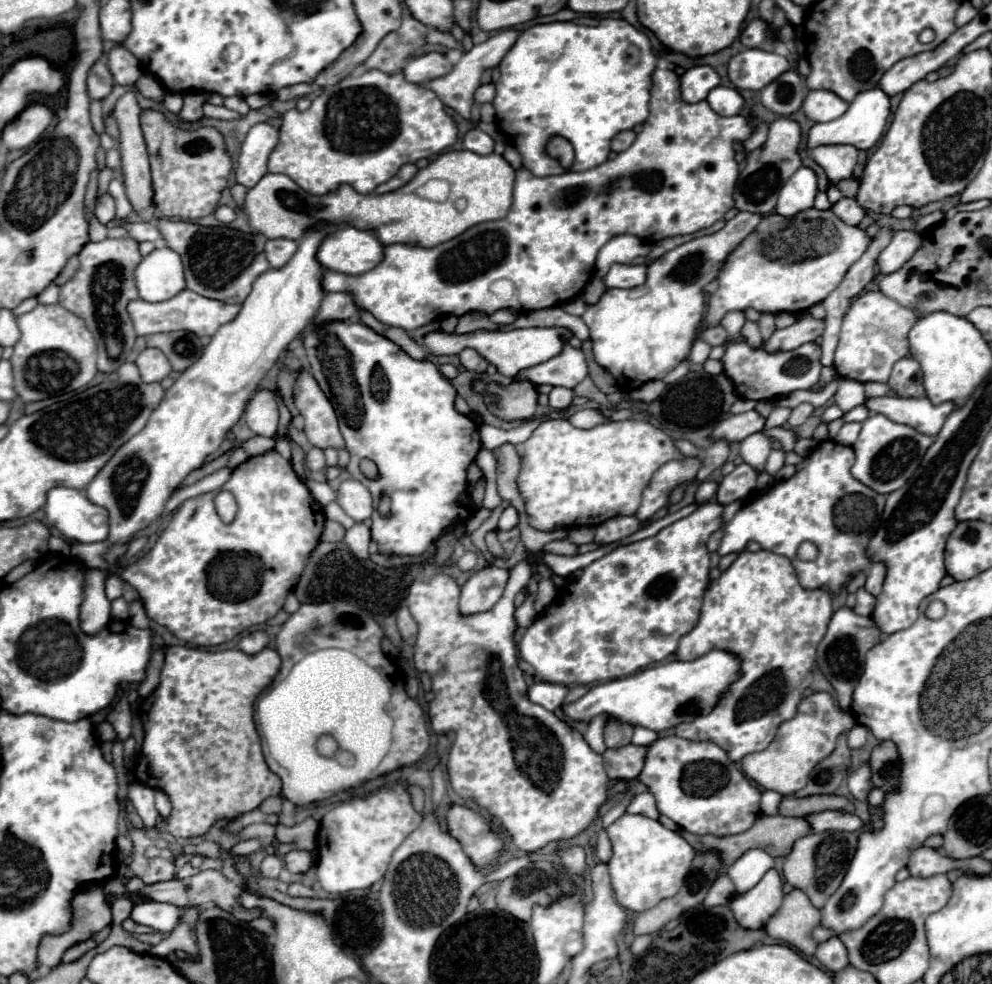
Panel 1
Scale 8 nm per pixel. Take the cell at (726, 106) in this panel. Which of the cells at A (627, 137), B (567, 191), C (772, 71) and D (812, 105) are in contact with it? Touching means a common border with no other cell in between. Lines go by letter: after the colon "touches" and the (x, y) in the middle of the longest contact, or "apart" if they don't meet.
A: apart
B: touches (717, 113)
C: touches (734, 87)
D: apart

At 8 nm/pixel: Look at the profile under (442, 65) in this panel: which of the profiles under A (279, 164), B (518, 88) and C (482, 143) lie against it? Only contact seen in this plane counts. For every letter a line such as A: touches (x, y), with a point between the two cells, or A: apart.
A: touches (411, 82)
B: apart
C: apart

